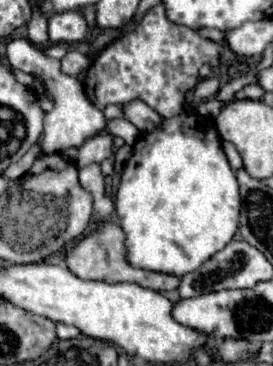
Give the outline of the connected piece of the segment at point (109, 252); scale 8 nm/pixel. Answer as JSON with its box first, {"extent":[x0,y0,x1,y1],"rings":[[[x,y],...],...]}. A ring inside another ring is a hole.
{"extent":[66,222,180,292],"rings":[[[106,222],[106,226],[102,230],[96,230],[94,234],[88,234],[86,238],[82,238],[66,256],[68,268],[82,280],[102,280],[102,282],[136,282],[144,288],[152,288],[158,292],[166,292],[166,290],[174,290],[180,286],[180,278],[172,276],[172,274],[164,274],[164,272],[152,272],[152,270],[140,270],[140,268],[132,268],[126,260],[126,234],[124,230],[114,224],[114,222]]]}

